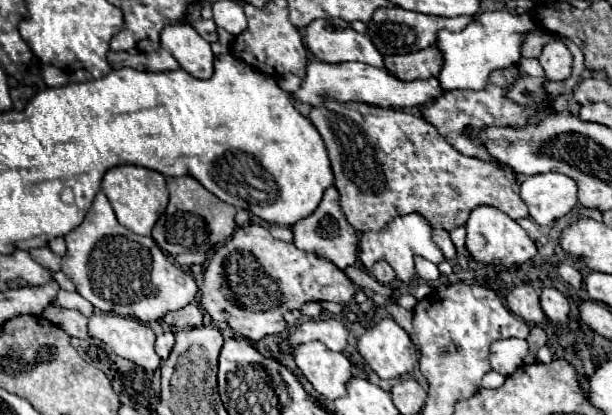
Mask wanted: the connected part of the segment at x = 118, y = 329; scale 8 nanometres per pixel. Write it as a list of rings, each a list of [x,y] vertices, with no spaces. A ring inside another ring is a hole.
[[[95,311],[89,317],[89,335],[147,371],[155,371],[161,363],[155,353],[155,333],[139,319]]]

